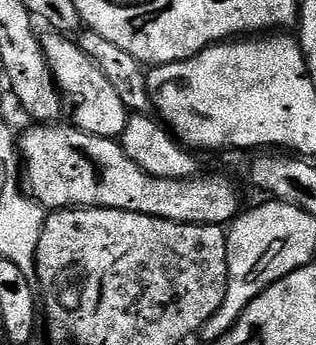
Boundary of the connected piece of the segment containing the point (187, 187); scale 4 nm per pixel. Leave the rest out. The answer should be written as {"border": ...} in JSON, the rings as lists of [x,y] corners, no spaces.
{"border":[[[34,123],[19,140],[24,187],[44,209],[114,208],[171,222],[222,226],[238,215],[237,188],[227,177],[198,174],[191,180],[172,180],[148,176],[127,158],[117,140],[87,134],[79,127],[66,124]]]}

